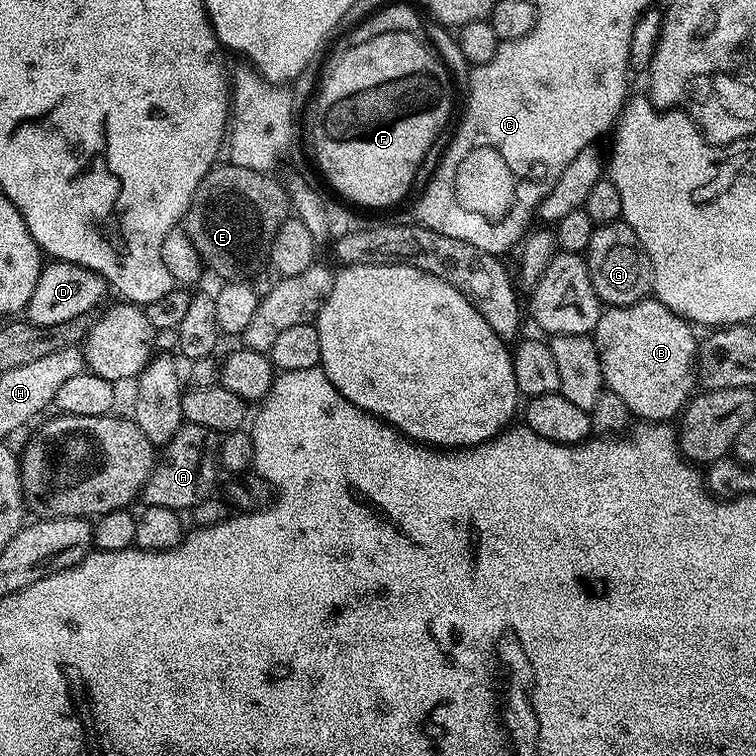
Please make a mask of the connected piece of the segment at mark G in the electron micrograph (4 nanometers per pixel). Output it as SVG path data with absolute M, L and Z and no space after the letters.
M623 219L593 227L586 259L590 282L594 282L594 290L605 305L621 308L636 304L652 292L650 258L640 245L638 234L634 234L632 227L624 223Z

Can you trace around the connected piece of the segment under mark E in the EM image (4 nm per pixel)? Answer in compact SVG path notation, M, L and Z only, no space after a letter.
M220 162L204 175L198 190L194 190L194 198L186 210L182 224L189 236L201 265L208 268L224 282L240 282L268 260L268 250L284 223L290 219L289 194L285 185L275 180L275 175L258 170L250 170L246 166L238 166L231 162Z

